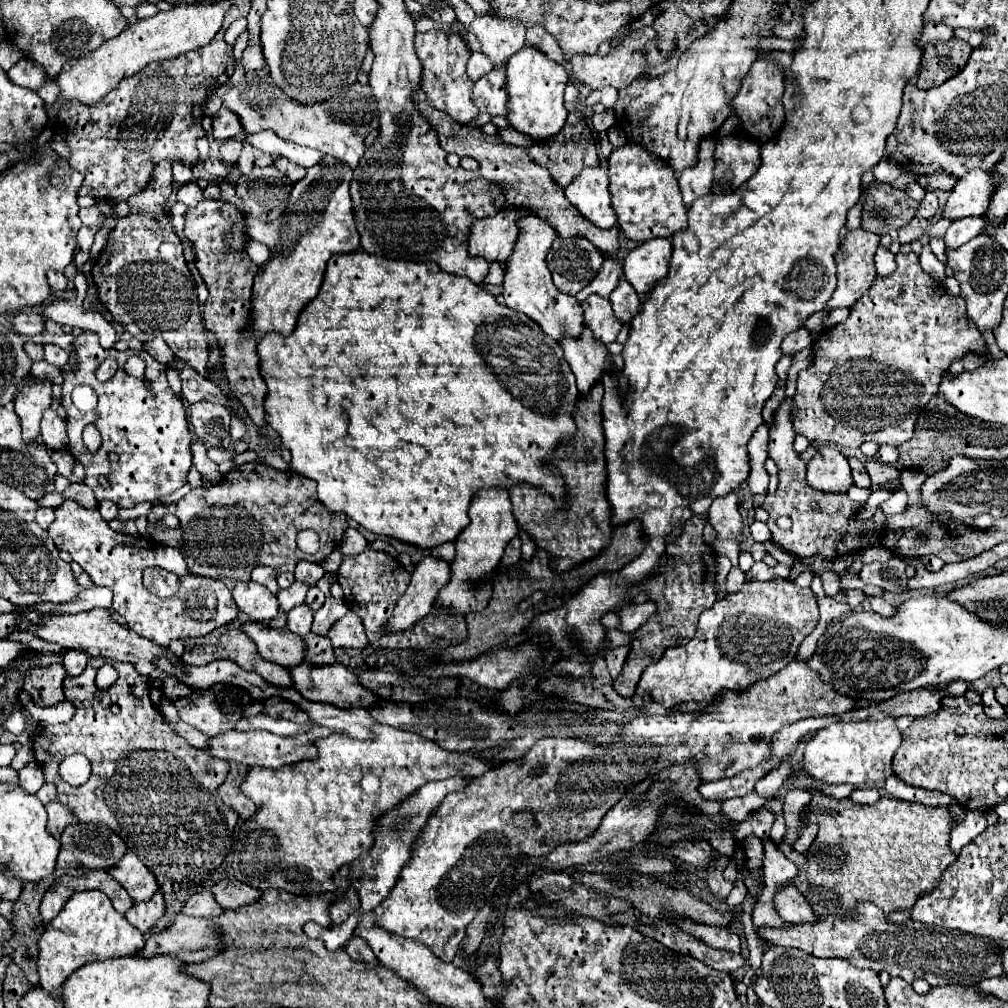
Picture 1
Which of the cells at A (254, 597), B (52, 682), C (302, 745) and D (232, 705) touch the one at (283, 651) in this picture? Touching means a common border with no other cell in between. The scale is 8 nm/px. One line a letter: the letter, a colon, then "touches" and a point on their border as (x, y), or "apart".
A: touches (261, 622)
B: apart
C: apart
D: apart

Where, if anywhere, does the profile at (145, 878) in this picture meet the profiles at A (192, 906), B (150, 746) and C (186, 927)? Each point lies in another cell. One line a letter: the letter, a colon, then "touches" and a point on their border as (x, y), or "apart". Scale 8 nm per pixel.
A: apart
B: touches (145, 867)
C: apart

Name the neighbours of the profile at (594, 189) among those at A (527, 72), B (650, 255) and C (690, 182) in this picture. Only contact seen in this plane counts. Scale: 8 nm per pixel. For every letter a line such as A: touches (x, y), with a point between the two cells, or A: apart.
A: apart
B: apart
C: apart

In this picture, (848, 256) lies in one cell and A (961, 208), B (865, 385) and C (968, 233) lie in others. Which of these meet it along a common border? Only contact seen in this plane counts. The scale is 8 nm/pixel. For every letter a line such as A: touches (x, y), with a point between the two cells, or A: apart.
A: apart
B: touches (863, 293)
C: apart

